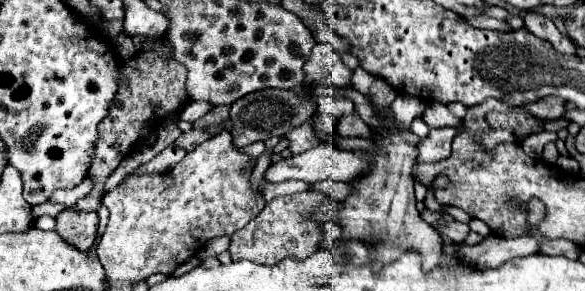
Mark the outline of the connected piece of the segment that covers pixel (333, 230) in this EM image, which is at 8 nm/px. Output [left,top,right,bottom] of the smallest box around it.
[320,221,342,250]

